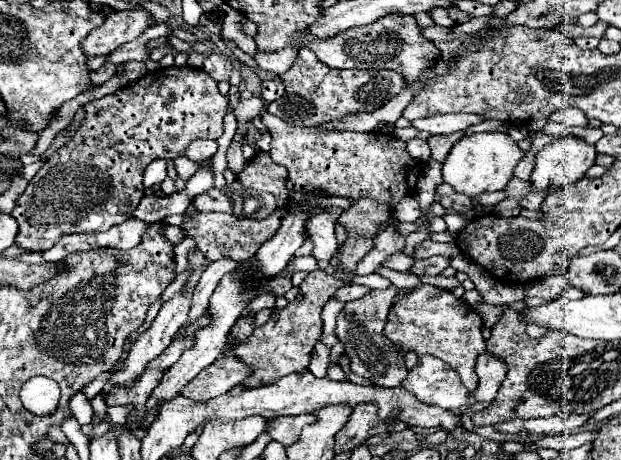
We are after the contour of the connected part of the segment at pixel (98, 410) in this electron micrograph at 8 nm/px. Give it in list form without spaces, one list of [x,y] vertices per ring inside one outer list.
[[[98,394],[91,400],[91,405],[95,413],[92,424],[93,425],[100,424],[102,421],[102,417],[107,412],[107,406],[105,406],[105,400],[100,394]]]

